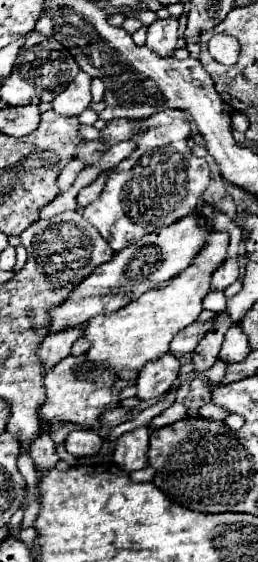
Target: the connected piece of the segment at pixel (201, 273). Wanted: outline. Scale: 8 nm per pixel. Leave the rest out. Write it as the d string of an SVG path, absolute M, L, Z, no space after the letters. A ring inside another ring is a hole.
M210 227L204 247L180 275L146 291L128 307L88 321L84 329L84 337L92 343L92 347L86 353L86 357L90 361L104 363L108 369L118 373L122 369L140 371L148 361L154 361L164 353L168 353L174 335L184 327L192 325L202 313L202 299L210 291L212 273L224 263L228 241L230 235L226 231L216 231Z

